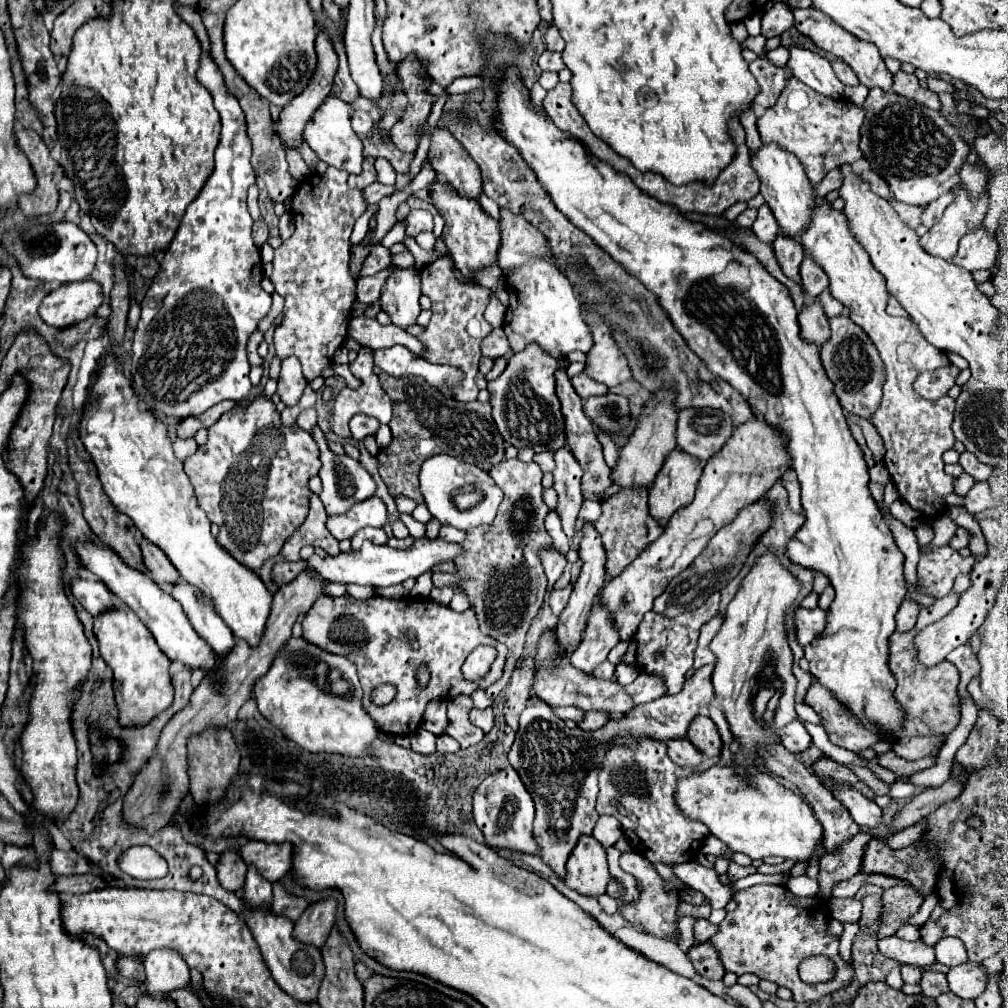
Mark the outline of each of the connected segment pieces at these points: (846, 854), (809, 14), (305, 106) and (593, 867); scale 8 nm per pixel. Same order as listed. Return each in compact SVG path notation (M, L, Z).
M859 832L857 836L849 838L845 844L839 846L837 852L827 852L819 860L819 896L831 896L831 888L839 880L847 880L855 876L863 862L865 846L871 838L879 838L871 832Z
M791 8L791 12L793 12L793 16L795 16L793 26L795 26L801 34L809 36L809 38L815 42L817 48L821 48L821 50L825 50L825 52L831 52L831 54L835 54L837 58L845 60L845 62L853 68L853 72L859 76L859 80L861 80L863 86L867 86L867 88L875 88L875 86L877 86L877 88L881 88L883 92L891 92L893 74L887 70L887 66L885 66L881 54L877 52L877 46L875 46L875 44L869 44L869 42L863 42L863 40L853 38L849 32L841 30L841 26L833 24L833 20L829 20L829 16L825 16L825 14L819 12L817 8L807 8L807 10L803 10L803 8Z
M319 26L317 38L315 38L315 52L317 52L317 68L315 68L315 72L313 72L313 76L311 76L307 88L305 88L299 96L295 96L289 104L285 104L283 110L281 110L281 114L279 114L279 120L277 120L277 136L281 138L283 148L299 148L299 144L301 144L301 134L303 134L305 124L309 122L311 114L319 108L319 104L321 104L321 102L329 96L329 92L331 92L333 76L335 76L335 72L337 72L339 60L337 60L337 54L335 54L335 50L333 50L331 36L327 34L325 26Z
M581 836L567 864L565 884L583 896L597 898L605 894L609 880L605 848L593 836Z

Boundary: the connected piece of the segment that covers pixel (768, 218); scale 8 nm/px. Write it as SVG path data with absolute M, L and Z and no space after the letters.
M763 204L763 206L759 208L759 214L757 214L751 230L753 230L753 234L755 234L761 242L773 244L773 240L775 240L775 236L777 236L779 232L777 232L777 222L773 220L773 212L769 212L769 206L767 206L767 204Z

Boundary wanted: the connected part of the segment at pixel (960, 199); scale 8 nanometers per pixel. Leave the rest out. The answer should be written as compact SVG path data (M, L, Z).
M953 188L955 202L945 210L943 218L929 228L925 236L921 236L921 248L933 256L939 256L943 260L953 260L957 254L957 242L959 238L969 232L969 228L975 228L983 222L987 208L989 208L989 194L983 192L979 200L971 202L961 188Z

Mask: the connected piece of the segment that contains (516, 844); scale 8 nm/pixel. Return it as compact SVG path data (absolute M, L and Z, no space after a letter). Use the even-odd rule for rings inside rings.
M511 766L487 776L481 782L477 792L473 794L473 816L479 830L485 834L485 842L489 846L503 846L509 850L537 854L537 844L531 832L533 816L535 816L533 800Z

